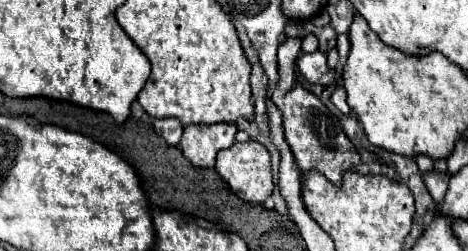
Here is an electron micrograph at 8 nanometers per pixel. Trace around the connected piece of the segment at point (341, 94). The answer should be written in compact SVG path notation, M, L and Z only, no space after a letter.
M340 81L334 85L334 91L332 91L332 95L330 95L330 101L332 101L344 115L350 113L350 107L346 105L346 89L342 87Z

